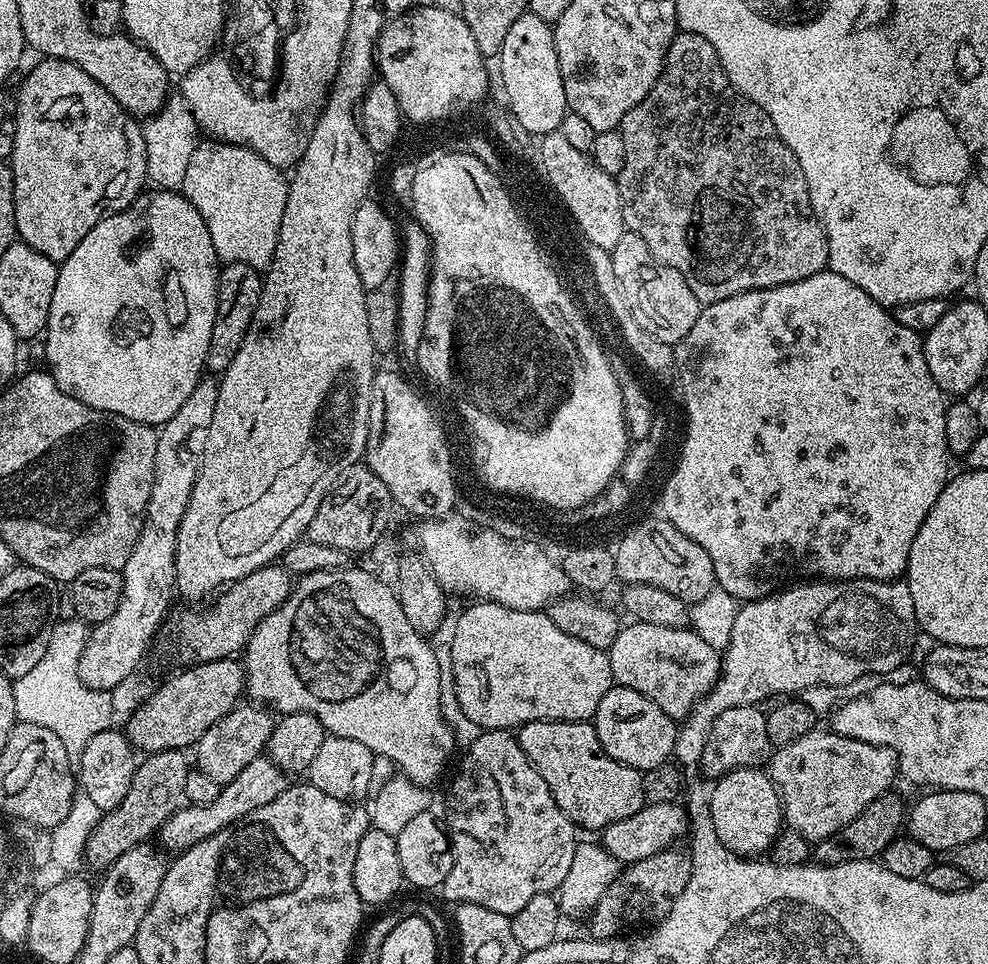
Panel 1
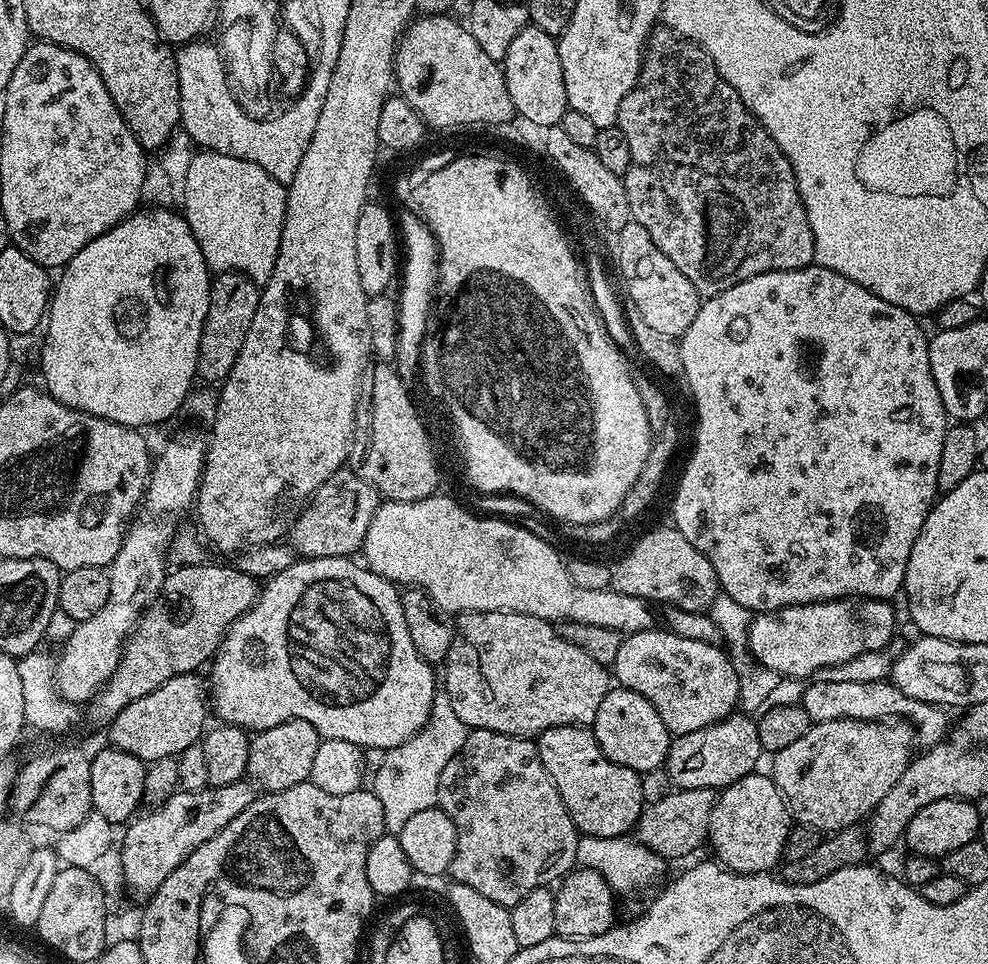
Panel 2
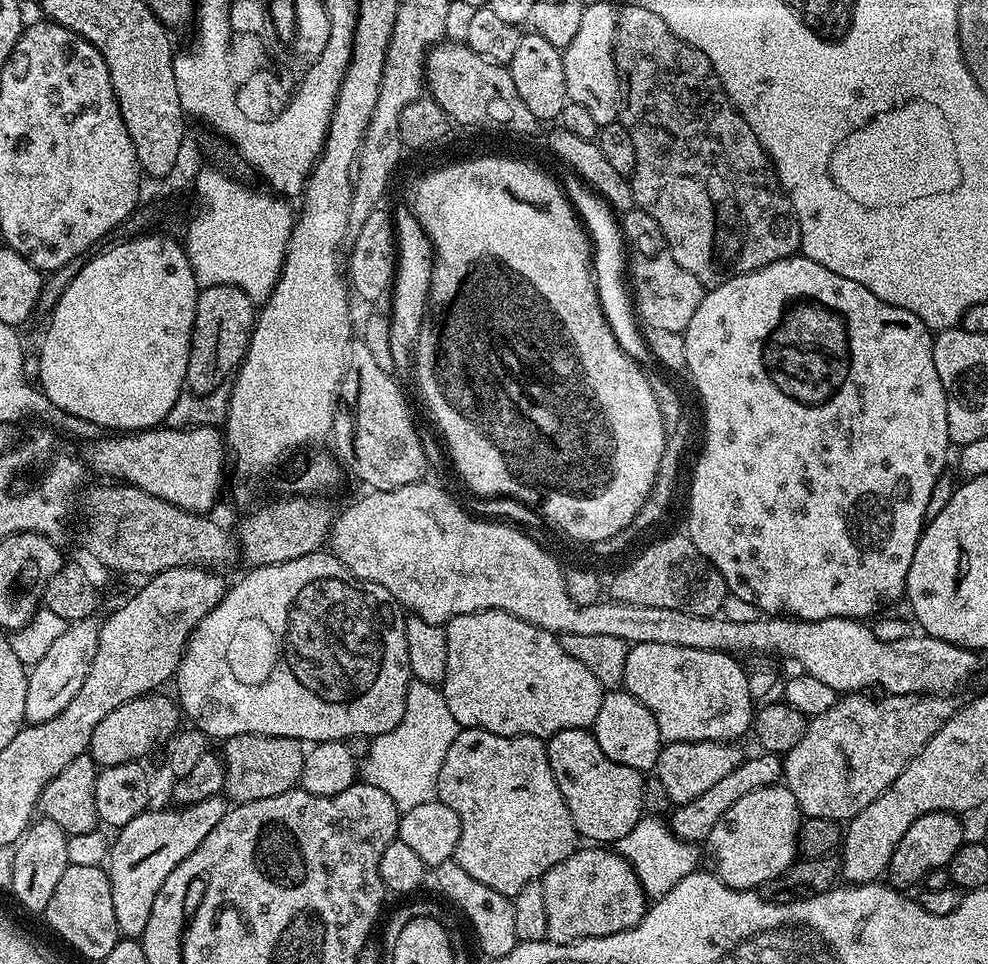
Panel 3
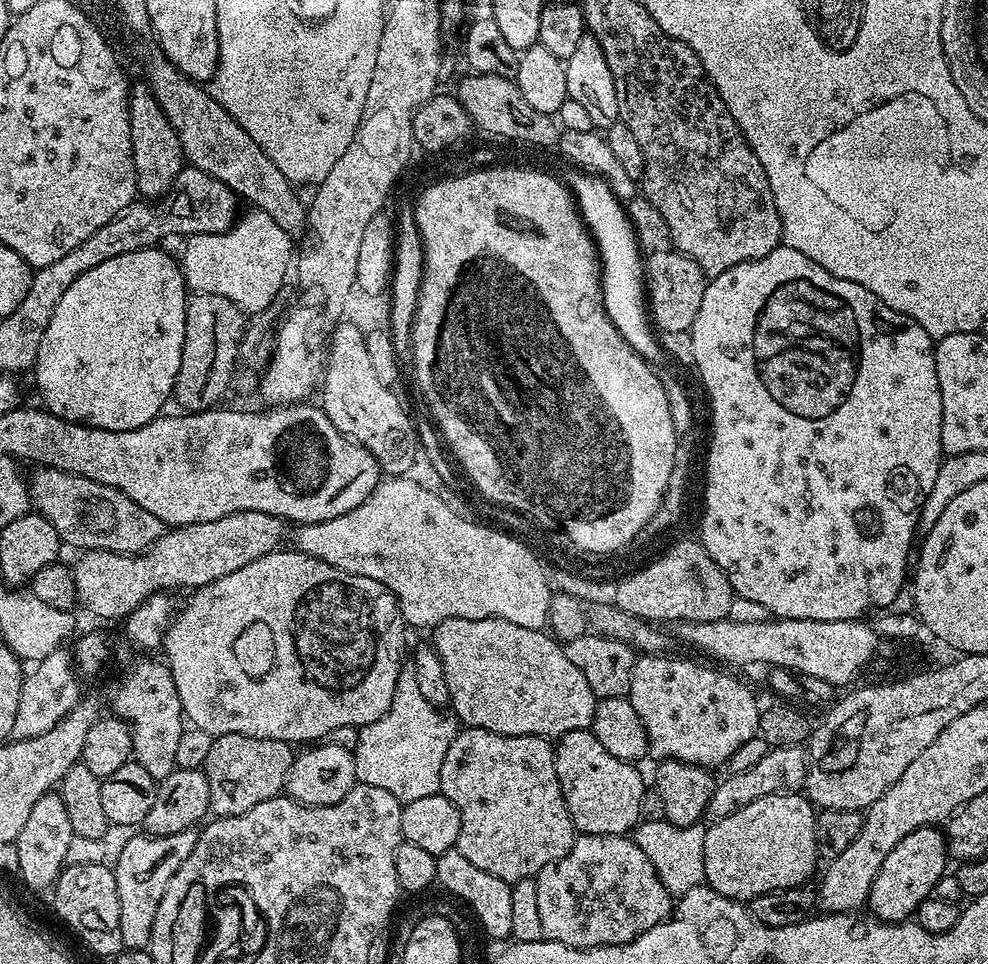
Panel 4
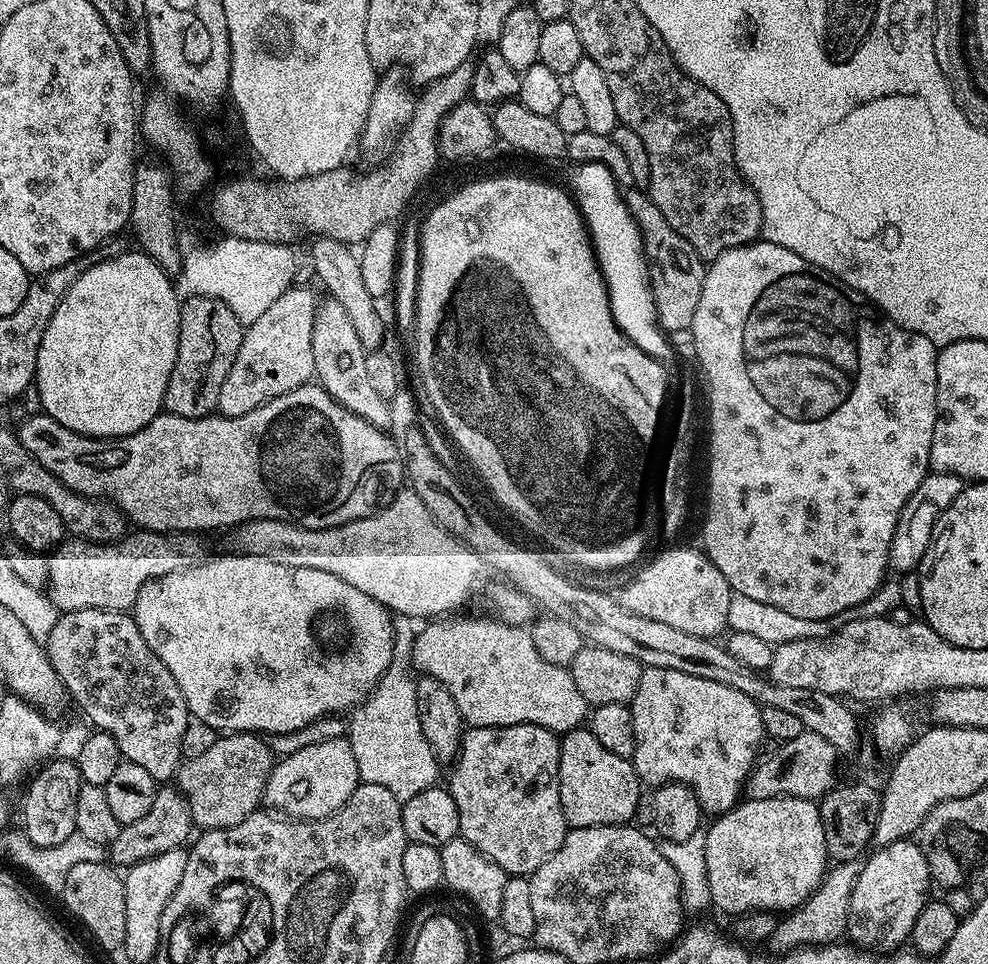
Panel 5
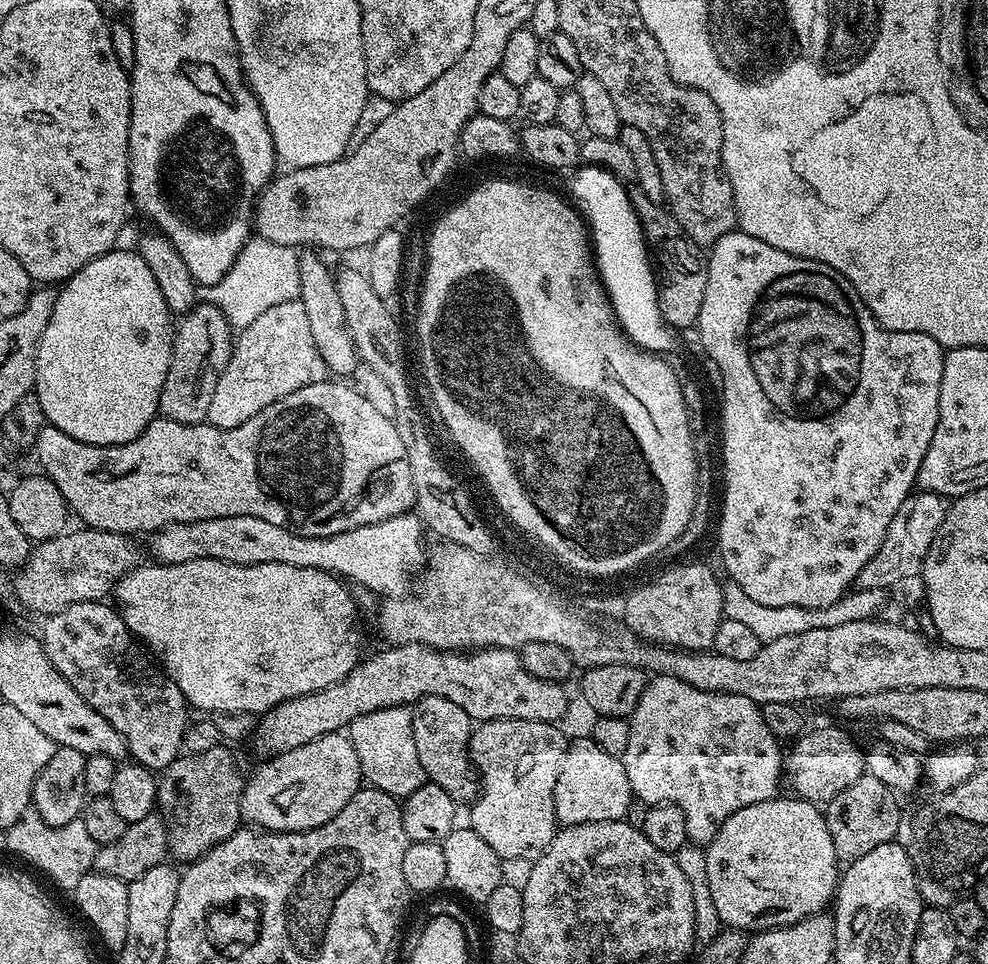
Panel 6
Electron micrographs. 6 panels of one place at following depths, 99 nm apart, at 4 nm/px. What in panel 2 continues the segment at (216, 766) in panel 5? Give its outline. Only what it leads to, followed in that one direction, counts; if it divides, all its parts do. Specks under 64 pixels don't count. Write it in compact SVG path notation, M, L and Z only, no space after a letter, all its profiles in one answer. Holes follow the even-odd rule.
M291 720L278 726L270 726L266 730L255 733L248 742L247 779L261 793L290 790L290 786L298 786L311 781L314 770L314 757L318 754L321 736L310 722Z

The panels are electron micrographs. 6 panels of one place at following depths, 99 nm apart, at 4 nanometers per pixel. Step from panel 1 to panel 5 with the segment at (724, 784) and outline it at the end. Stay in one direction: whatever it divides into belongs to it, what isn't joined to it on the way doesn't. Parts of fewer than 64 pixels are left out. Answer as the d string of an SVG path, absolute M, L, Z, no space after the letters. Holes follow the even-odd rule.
M797 796L745 799L729 812L719 813L713 820L716 821L706 828L706 870L715 907L731 914L753 912L759 908L787 914L799 904L805 904L814 890L818 890L830 861L817 801L803 800Z

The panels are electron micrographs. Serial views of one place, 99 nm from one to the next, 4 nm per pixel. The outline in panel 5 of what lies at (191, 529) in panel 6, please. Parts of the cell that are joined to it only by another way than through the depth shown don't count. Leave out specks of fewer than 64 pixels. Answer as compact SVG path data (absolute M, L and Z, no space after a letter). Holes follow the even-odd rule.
M410 490L399 491L371 516L329 528L303 528L281 520L250 520L235 529L236 544L240 547L237 549L245 556L261 556L270 558L270 562L282 562L282 566L326 570L326 574L335 574L337 578L342 578L342 582L350 582L350 586L362 590L362 594L370 594L370 598L397 617L440 618L445 614L459 613L456 611L463 604L470 603L476 589L484 584L480 571L477 571L477 561L459 544L453 543L433 527L417 497L418 494Z

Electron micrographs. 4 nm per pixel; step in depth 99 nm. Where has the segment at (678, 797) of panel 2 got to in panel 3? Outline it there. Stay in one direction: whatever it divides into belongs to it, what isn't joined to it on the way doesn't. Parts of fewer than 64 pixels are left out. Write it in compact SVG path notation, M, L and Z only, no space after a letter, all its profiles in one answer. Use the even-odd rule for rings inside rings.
M776 754L759 755L752 756L749 760L748 757L741 759L740 765L733 772L726 774L726 778L721 778L716 785L710 786L710 790L698 794L698 798L694 798L694 802L686 802L673 807L670 812L672 833L680 840L707 841L714 822L718 822L718 818L722 818L722 814L726 814L726 810L730 810L730 806L734 806L734 802L738 802L738 798L742 798L742 794L750 794L750 790L758 790L771 784L781 783L781 757Z

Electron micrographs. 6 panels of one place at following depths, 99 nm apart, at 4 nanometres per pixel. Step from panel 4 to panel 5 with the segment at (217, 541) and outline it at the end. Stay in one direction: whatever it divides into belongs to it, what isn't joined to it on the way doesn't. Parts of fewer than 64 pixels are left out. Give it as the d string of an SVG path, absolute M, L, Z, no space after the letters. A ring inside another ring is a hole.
M132 530L110 544L96 544L93 540L68 538L48 556L48 586L46 595L60 614L74 610L114 610L128 612L136 603L142 586L151 580L160 580L166 574L193 568L205 559L204 544L199 535L190 532L145 532Z

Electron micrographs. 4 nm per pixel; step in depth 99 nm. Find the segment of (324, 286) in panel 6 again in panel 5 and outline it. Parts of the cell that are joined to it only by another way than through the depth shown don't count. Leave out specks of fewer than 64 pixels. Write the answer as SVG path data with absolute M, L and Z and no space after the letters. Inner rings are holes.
M324 298L316 305L316 317L312 330L312 349L314 350L314 376L321 388L330 394L346 410L358 418L370 422L375 428L384 430L394 417L388 410L389 402L371 386L366 375L366 349L354 334L354 325L338 301Z

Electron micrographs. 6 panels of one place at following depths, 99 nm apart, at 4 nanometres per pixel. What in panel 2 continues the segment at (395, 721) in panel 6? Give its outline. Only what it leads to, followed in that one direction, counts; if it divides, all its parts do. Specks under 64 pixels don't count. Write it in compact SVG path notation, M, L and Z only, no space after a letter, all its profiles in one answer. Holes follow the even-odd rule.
M437 690L430 706L428 721L422 730L418 730L418 734L414 734L402 746L387 749L382 765L376 766L371 773L370 788L376 793L378 802L382 802L384 827L389 833L400 833L402 826L406 826L414 814L437 807L438 778L442 778L446 762L450 762L450 758L462 750L462 742L466 742L469 731L462 718L454 714L454 706L450 706L448 695Z

